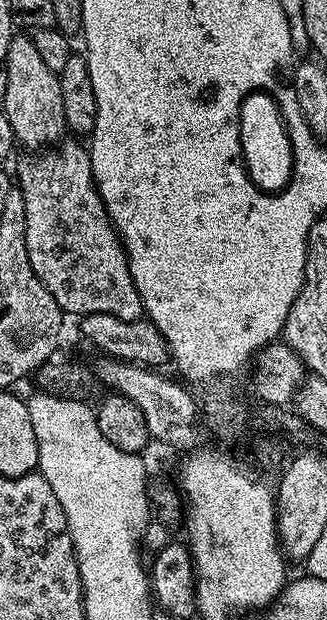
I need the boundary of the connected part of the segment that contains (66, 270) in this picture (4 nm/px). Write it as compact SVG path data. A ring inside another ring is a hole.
M68 142L59 144L60 155L36 153L20 167L18 186L26 201L30 265L69 316L110 313L122 321L134 321L144 315L142 297L138 297L134 277L130 277L124 243L96 188L89 148Z

